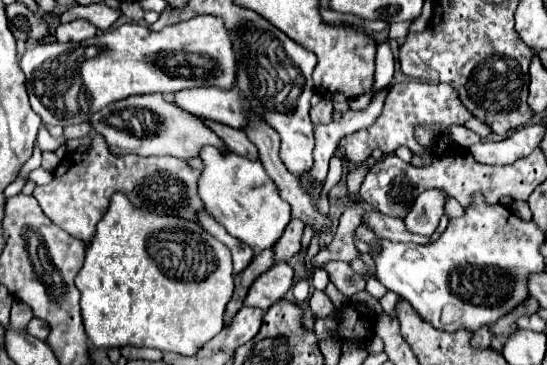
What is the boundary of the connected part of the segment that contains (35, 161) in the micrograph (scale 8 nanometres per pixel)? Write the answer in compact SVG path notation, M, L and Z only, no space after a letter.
M35 146L33 156L31 156L29 162L21 168L21 176L27 176L31 170L35 170L35 168L39 168L39 166L41 166L41 150L39 150L39 146Z

